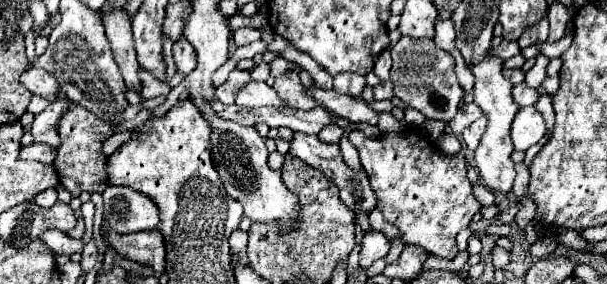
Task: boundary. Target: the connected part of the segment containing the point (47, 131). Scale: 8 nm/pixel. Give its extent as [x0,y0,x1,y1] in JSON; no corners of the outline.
[29,101,69,149]

